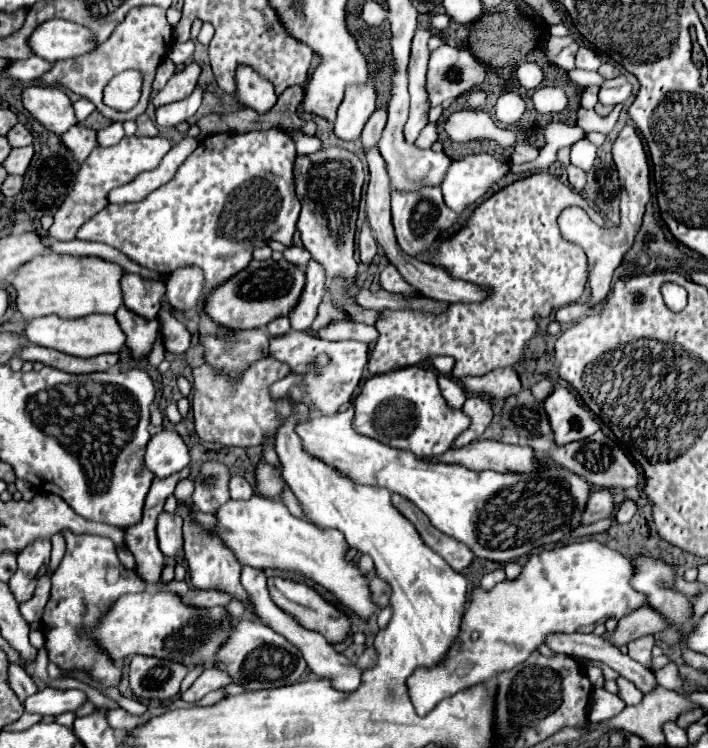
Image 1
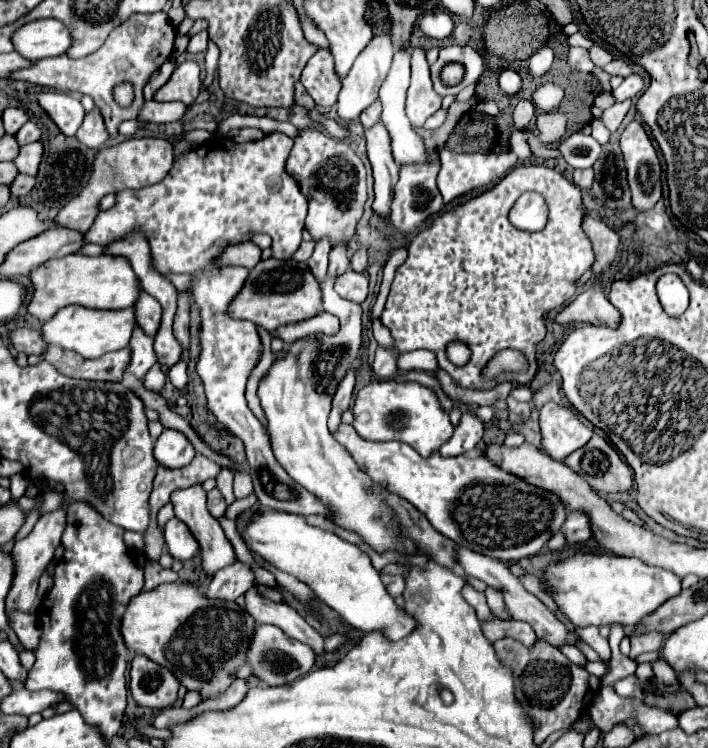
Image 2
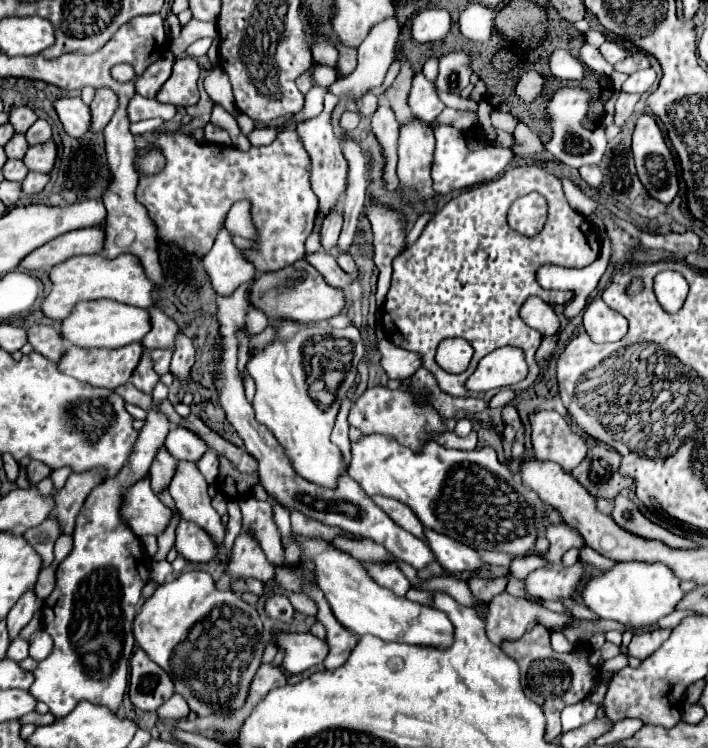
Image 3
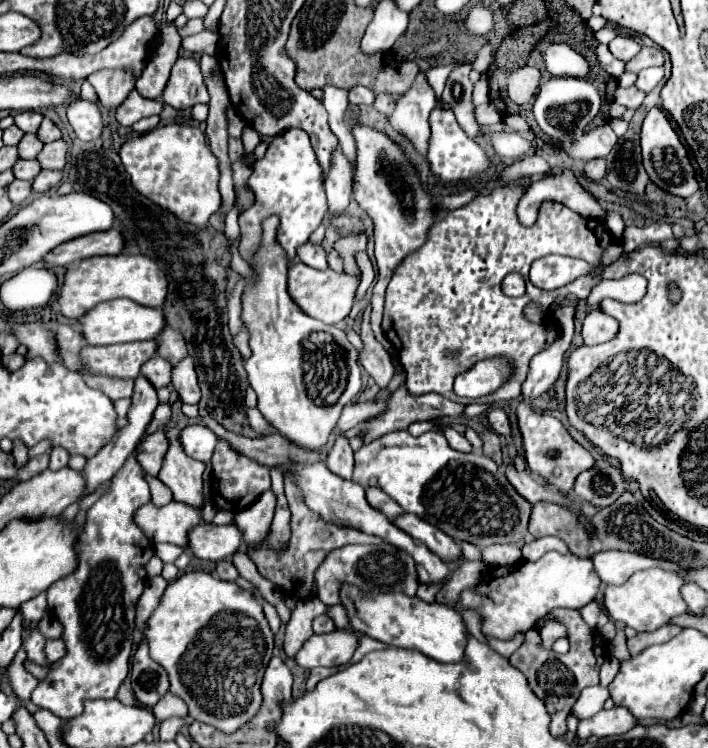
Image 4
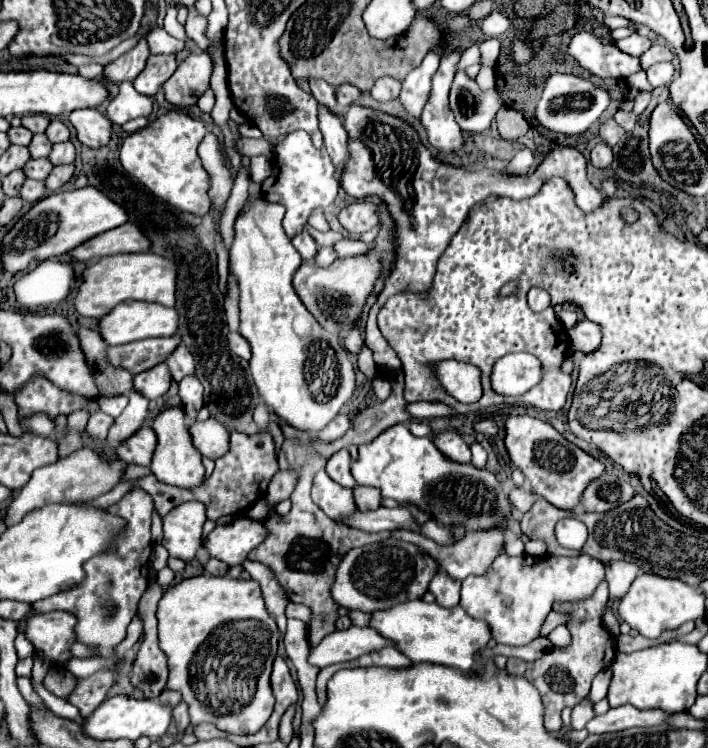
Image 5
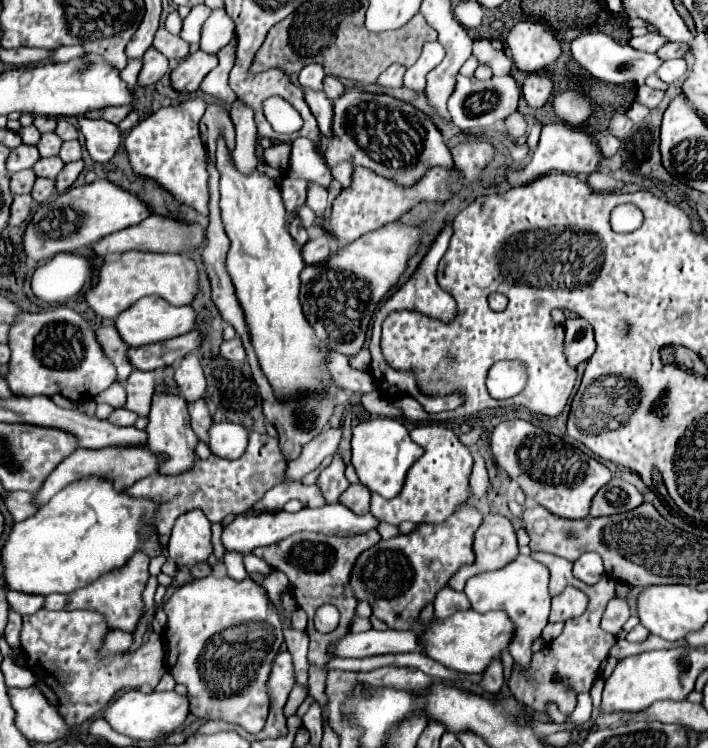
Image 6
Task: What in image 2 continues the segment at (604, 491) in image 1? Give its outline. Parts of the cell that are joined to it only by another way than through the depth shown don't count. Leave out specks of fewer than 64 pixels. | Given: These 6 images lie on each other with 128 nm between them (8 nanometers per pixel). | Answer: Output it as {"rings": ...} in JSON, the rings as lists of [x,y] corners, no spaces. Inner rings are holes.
{"rings":[[[584,510],[570,512],[570,514],[568,514],[568,520],[566,520],[564,528],[562,528],[562,532],[564,532],[566,538],[568,538],[568,544],[586,542],[586,540],[592,536],[590,516],[588,516]]]}

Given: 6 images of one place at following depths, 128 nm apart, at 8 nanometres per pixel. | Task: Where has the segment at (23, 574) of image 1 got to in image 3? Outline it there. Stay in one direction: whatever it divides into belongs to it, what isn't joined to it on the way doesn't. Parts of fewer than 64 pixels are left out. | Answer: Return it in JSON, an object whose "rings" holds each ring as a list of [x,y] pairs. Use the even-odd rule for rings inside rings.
{"rings":[[[96,472],[86,474],[70,474],[66,486],[56,492],[54,496],[54,508],[48,514],[48,518],[56,520],[60,524],[62,534],[70,534],[74,528],[74,520],[84,504],[84,496],[98,486],[102,476],[96,476]],[[28,590],[24,596],[20,596],[20,600],[14,604],[14,608],[8,612],[6,618],[10,638],[16,638],[20,634],[20,630],[32,620],[36,612],[40,611],[43,603],[34,590]]]}

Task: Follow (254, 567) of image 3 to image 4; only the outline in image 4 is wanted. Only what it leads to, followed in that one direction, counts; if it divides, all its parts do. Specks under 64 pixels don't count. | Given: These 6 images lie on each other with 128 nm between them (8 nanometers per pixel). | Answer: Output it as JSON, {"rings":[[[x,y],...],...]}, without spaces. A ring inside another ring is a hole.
{"rings":[[[268,490],[262,496],[258,496],[256,504],[250,504],[244,508],[244,512],[236,514],[236,526],[242,532],[242,544],[244,548],[260,548],[264,542],[264,536],[268,534],[272,516],[274,516],[276,496]]]}

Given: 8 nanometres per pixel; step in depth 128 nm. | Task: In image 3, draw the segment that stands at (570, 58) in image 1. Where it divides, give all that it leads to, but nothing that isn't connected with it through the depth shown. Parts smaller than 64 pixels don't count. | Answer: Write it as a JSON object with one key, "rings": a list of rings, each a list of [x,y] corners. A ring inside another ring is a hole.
{"rings":[[[584,44],[584,46],[580,48],[580,62],[586,64],[590,70],[600,72],[600,74],[606,74],[606,76],[614,72],[614,68],[600,56],[598,48],[594,48],[594,46],[590,46],[590,44]]]}

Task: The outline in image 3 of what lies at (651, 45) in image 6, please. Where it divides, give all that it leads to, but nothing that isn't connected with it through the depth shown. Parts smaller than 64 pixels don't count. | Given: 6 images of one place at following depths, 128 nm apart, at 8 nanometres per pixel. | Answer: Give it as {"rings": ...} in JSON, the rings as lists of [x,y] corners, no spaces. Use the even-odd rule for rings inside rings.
{"rings":[[[604,42],[602,44],[602,56],[606,56],[606,60],[614,64],[614,62],[624,60],[628,56],[628,52],[620,44],[616,44],[616,42]]]}

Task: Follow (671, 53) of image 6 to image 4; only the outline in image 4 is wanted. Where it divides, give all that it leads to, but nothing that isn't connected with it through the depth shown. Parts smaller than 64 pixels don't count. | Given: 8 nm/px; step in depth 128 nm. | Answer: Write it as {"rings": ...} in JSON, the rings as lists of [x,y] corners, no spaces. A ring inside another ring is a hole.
{"rings":[[[642,48],[630,62],[626,62],[628,72],[640,72],[642,68],[650,66],[662,66],[664,64],[664,54],[660,48]]]}

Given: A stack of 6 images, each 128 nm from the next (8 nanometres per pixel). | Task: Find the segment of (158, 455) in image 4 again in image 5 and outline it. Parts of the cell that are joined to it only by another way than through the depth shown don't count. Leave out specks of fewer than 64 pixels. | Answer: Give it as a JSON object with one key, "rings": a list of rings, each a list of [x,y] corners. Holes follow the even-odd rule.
{"rings":[[[144,426],[140,432],[136,432],[132,438],[128,438],[124,444],[120,444],[118,458],[130,464],[140,464],[140,466],[150,466],[154,450],[156,450],[156,434],[152,428]]]}

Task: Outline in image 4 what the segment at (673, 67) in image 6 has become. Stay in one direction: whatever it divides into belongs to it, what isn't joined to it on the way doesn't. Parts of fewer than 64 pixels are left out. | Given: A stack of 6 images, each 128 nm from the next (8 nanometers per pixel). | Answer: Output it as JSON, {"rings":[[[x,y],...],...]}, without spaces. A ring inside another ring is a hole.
{"rings":[[[644,68],[638,72],[638,80],[634,82],[634,86],[642,92],[650,92],[652,88],[656,88],[662,76],[664,76],[664,68]]]}

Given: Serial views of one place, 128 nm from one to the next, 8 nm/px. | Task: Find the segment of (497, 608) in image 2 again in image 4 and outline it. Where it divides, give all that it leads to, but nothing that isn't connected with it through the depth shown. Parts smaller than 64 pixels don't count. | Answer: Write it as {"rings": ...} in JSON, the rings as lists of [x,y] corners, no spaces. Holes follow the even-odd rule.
{"rings":[[[518,632],[518,634],[516,634],[514,638],[510,638],[510,640],[498,640],[498,638],[492,638],[492,636],[486,636],[486,640],[488,640],[488,646],[490,646],[492,650],[496,650],[498,654],[502,654],[504,658],[510,658],[512,652],[516,652],[516,650],[522,646],[524,634]]]}

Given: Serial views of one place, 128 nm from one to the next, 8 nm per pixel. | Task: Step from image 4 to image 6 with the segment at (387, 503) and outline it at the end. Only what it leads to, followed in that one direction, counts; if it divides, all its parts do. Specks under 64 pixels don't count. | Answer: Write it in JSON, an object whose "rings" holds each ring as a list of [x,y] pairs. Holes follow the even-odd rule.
{"rings":[[[352,484],[344,492],[344,496],[340,496],[340,502],[346,504],[356,514],[368,514],[370,512],[370,496],[372,496],[372,492],[366,486]]]}

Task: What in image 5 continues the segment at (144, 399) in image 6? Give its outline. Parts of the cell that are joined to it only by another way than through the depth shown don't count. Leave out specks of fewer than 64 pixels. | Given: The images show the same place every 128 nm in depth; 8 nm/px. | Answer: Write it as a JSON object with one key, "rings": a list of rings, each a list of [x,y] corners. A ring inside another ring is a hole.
{"rings":[[[166,362],[156,364],[154,368],[134,376],[134,388],[140,388],[140,392],[144,392],[144,396],[148,396],[148,400],[156,400],[156,398],[164,396],[168,392],[170,384],[172,384],[172,376],[168,372]]]}

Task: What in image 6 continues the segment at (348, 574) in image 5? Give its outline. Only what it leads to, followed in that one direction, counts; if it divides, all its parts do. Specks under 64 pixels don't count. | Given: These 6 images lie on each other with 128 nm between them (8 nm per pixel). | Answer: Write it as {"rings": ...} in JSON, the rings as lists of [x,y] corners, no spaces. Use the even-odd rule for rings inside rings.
{"rings":[[[464,502],[444,524],[420,524],[416,532],[412,534],[400,534],[390,540],[380,540],[376,546],[362,552],[362,556],[354,564],[354,572],[350,578],[352,594],[358,602],[366,600],[372,608],[372,614],[376,614],[380,620],[388,624],[388,628],[394,630],[408,630],[412,626],[412,620],[420,614],[420,610],[434,600],[436,592],[446,586],[450,576],[460,568],[460,564],[472,564],[472,536],[476,528],[480,526],[482,514],[468,502]]]}

